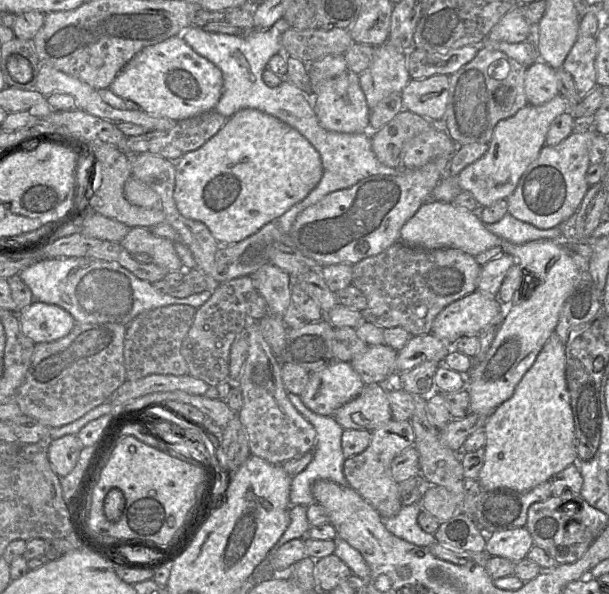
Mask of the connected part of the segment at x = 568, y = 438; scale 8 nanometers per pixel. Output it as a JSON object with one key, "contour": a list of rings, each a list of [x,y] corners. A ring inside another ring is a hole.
{"contour":[[[556,332],[551,334],[533,366],[516,386],[514,394],[489,415],[483,429],[486,434],[485,462],[478,478],[482,491],[510,488],[521,493],[528,492],[550,481],[568,466],[577,464],[576,431],[566,382],[565,344]]]}

